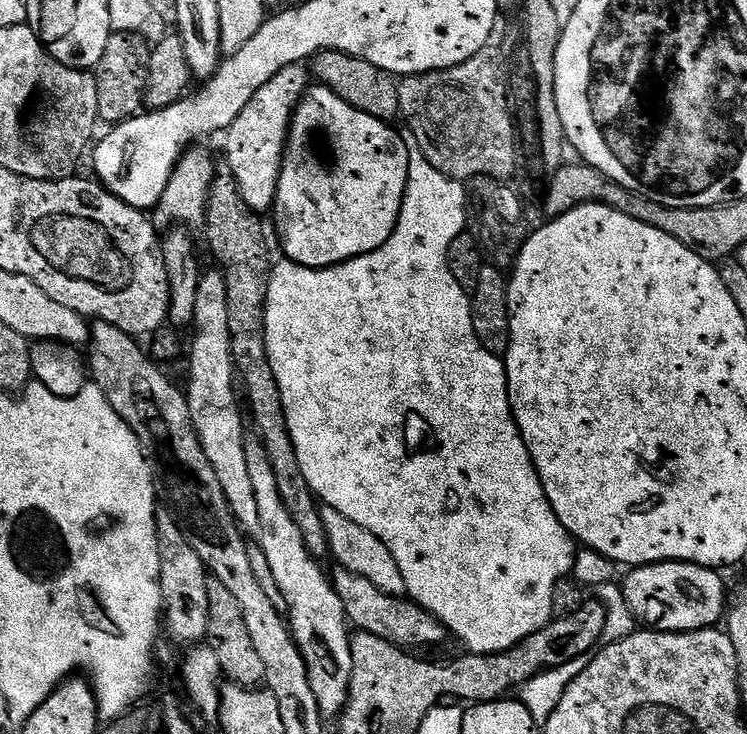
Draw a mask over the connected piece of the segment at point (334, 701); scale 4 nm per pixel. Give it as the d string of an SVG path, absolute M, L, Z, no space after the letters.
M248 438L245 454L251 485L254 486L254 499L258 502L258 543L286 598L286 619L292 629L292 639L308 664L310 686L314 689L314 698L318 698L320 713L326 718L339 717L348 705L352 677L352 636L348 617L344 615L342 598L338 598L329 573L324 573L316 565L319 564L317 557L306 550L302 530L298 530L298 522L290 518L290 510L286 510L282 494L278 494L278 478L274 478L274 466L270 466L264 443L259 438Z

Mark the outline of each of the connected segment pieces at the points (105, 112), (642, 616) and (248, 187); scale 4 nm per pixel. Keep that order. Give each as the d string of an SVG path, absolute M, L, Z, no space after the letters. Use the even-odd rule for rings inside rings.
M113 32L106 42L106 50L102 50L102 58L96 63L94 75L98 86L98 114L108 126L122 124L133 116L141 115L145 107L152 48L142 37L140 32Z
M670 560L662 564L641 564L629 572L632 573L622 581L622 589L637 625L661 632L697 632L703 628L715 628L725 619L730 596L724 593L724 580L720 577L723 575L717 569Z
M303 63L286 66L254 98L250 98L250 106L238 114L238 118L226 130L228 136L227 171L236 180L242 198L246 198L246 206L261 214L271 213L276 202L278 178L284 165L284 149L288 147L288 137L292 126L292 115L300 105L301 98L310 87L310 72Z

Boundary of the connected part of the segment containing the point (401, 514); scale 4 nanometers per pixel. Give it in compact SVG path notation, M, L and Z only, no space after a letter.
M405 131L403 137L408 151L408 185L394 234L381 248L332 268L307 268L287 258L281 259L281 264L280 261L273 263L268 298L264 301L268 365L274 370L274 378L278 378L282 410L298 454L298 466L302 466L302 474L317 501L338 510L338 514L346 514L346 518L362 526L362 530L370 530L370 534L394 554L394 562L398 562L398 570L402 570L407 599L443 622L449 633L468 647L465 649L469 653L489 656L510 650L553 619L554 586L571 573L578 544L566 526L558 522L558 514L554 514L546 490L542 490L538 470L516 425L508 397L505 361L490 354L490 350L478 342L478 334L474 334L471 295L464 292L454 274L450 274L448 247L460 232L465 231L467 224L464 223L468 220L470 197L465 185L430 166L412 132Z

